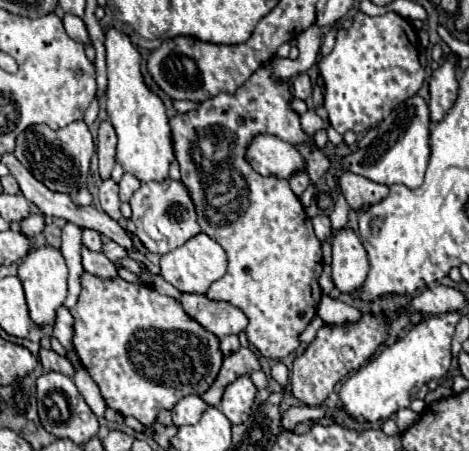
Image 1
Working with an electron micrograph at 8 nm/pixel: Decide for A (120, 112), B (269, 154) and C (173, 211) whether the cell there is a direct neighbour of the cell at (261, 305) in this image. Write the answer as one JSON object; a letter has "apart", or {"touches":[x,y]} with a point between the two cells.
{"A":{"touches":[170,127]},"B":{"touches":[252,167]},"C":{"touches":[193,203]}}

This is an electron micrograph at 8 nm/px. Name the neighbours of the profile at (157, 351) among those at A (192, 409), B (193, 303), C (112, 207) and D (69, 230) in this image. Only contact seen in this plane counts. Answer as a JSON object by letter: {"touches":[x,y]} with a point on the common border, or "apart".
{"A":{"touches":[185,396]},"B":{"touches":[196,321]},"C":"apart","D":{"touches":[79,292]}}

